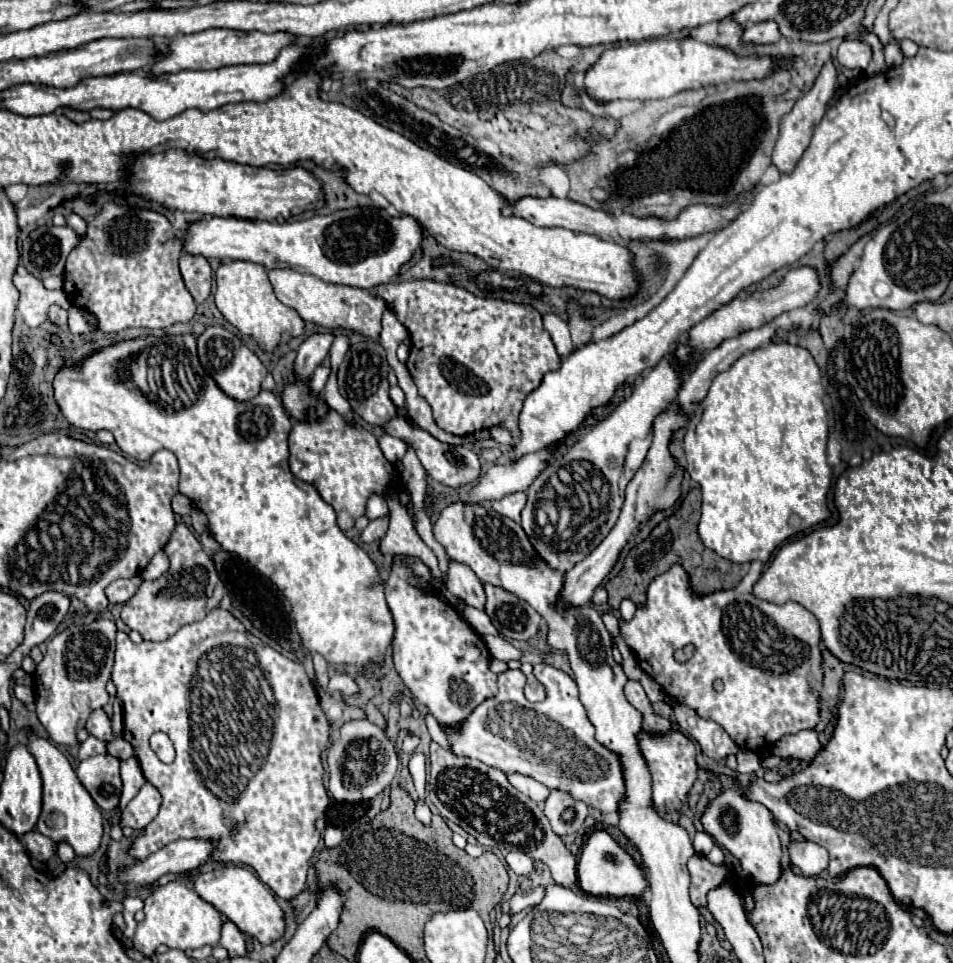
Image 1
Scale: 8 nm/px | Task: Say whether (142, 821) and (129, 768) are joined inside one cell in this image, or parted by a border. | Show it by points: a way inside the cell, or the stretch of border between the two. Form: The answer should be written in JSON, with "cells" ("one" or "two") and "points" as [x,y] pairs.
{"cells":"two","points":[[119,812],[122,812],[127,807],[127,804],[139,793],[139,790],[145,785],[146,781]]}

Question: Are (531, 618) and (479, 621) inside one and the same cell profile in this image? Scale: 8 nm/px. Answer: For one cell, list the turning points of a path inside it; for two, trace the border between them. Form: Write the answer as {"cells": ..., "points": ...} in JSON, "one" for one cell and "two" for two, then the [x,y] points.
{"cells":"two","points":[[484,611],[487,613],[487,616],[489,616],[489,618],[491,619],[493,626],[500,632],[500,635]]}

